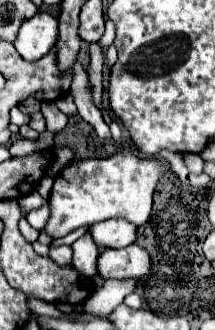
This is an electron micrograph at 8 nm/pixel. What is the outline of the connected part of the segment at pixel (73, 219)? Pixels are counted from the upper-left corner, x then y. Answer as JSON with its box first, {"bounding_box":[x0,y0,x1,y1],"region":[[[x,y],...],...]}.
{"bounding_box":[45,148,161,236],"region":[[[119,148],[115,154],[101,160],[79,160],[67,164],[59,176],[55,178],[55,186],[49,198],[51,218],[45,230],[55,236],[67,236],[79,226],[95,224],[109,218],[129,218],[137,226],[145,224],[153,206],[153,190],[161,176],[159,160],[143,160],[129,152],[127,148]]]}

